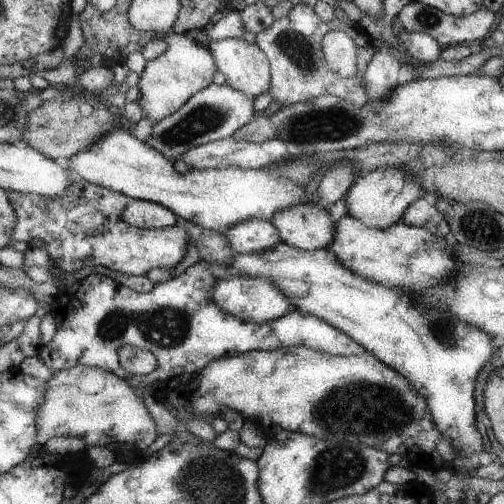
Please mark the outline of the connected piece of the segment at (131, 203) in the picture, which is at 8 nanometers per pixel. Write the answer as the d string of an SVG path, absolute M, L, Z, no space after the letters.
M130 199L123 210L122 218L128 226L139 229L165 229L176 224L175 214L161 204Z

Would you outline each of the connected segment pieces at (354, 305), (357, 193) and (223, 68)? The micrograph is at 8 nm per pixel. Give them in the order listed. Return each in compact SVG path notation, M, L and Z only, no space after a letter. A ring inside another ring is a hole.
M280 241L279 245L273 246L273 249L263 250L260 253L236 253L233 256L232 265L220 266L216 263L207 263L207 265L218 281L231 279L236 275L266 279L274 283L274 286L277 286L290 299L294 309L325 320L334 328L347 334L386 366L406 378L423 396L435 426L456 452L454 462L458 462L458 466L462 466L464 472L468 473L480 465L480 453L484 447L482 435L476 426L473 392L478 373L481 373L482 367L493 357L497 349L489 334L482 332L478 327L463 323L435 306L426 305L419 293L399 287L387 287L360 278L350 272L326 249L303 251Z
M382 167L380 170L358 174L343 198L348 215L367 227L384 230L400 221L406 209L414 201L422 199L425 192L413 175L408 175L398 167Z
M232 37L209 44L210 52L218 71L225 76L226 83L241 90L248 96L257 97L271 87L271 68L268 57L256 44L246 41L243 37Z

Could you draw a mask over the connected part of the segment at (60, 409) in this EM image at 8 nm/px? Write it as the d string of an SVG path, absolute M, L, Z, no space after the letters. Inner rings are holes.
M78 365L55 371L45 383L44 398L35 410L39 447L53 436L74 436L84 440L86 449L126 444L142 450L159 436L144 401L135 393L137 388L110 371Z

